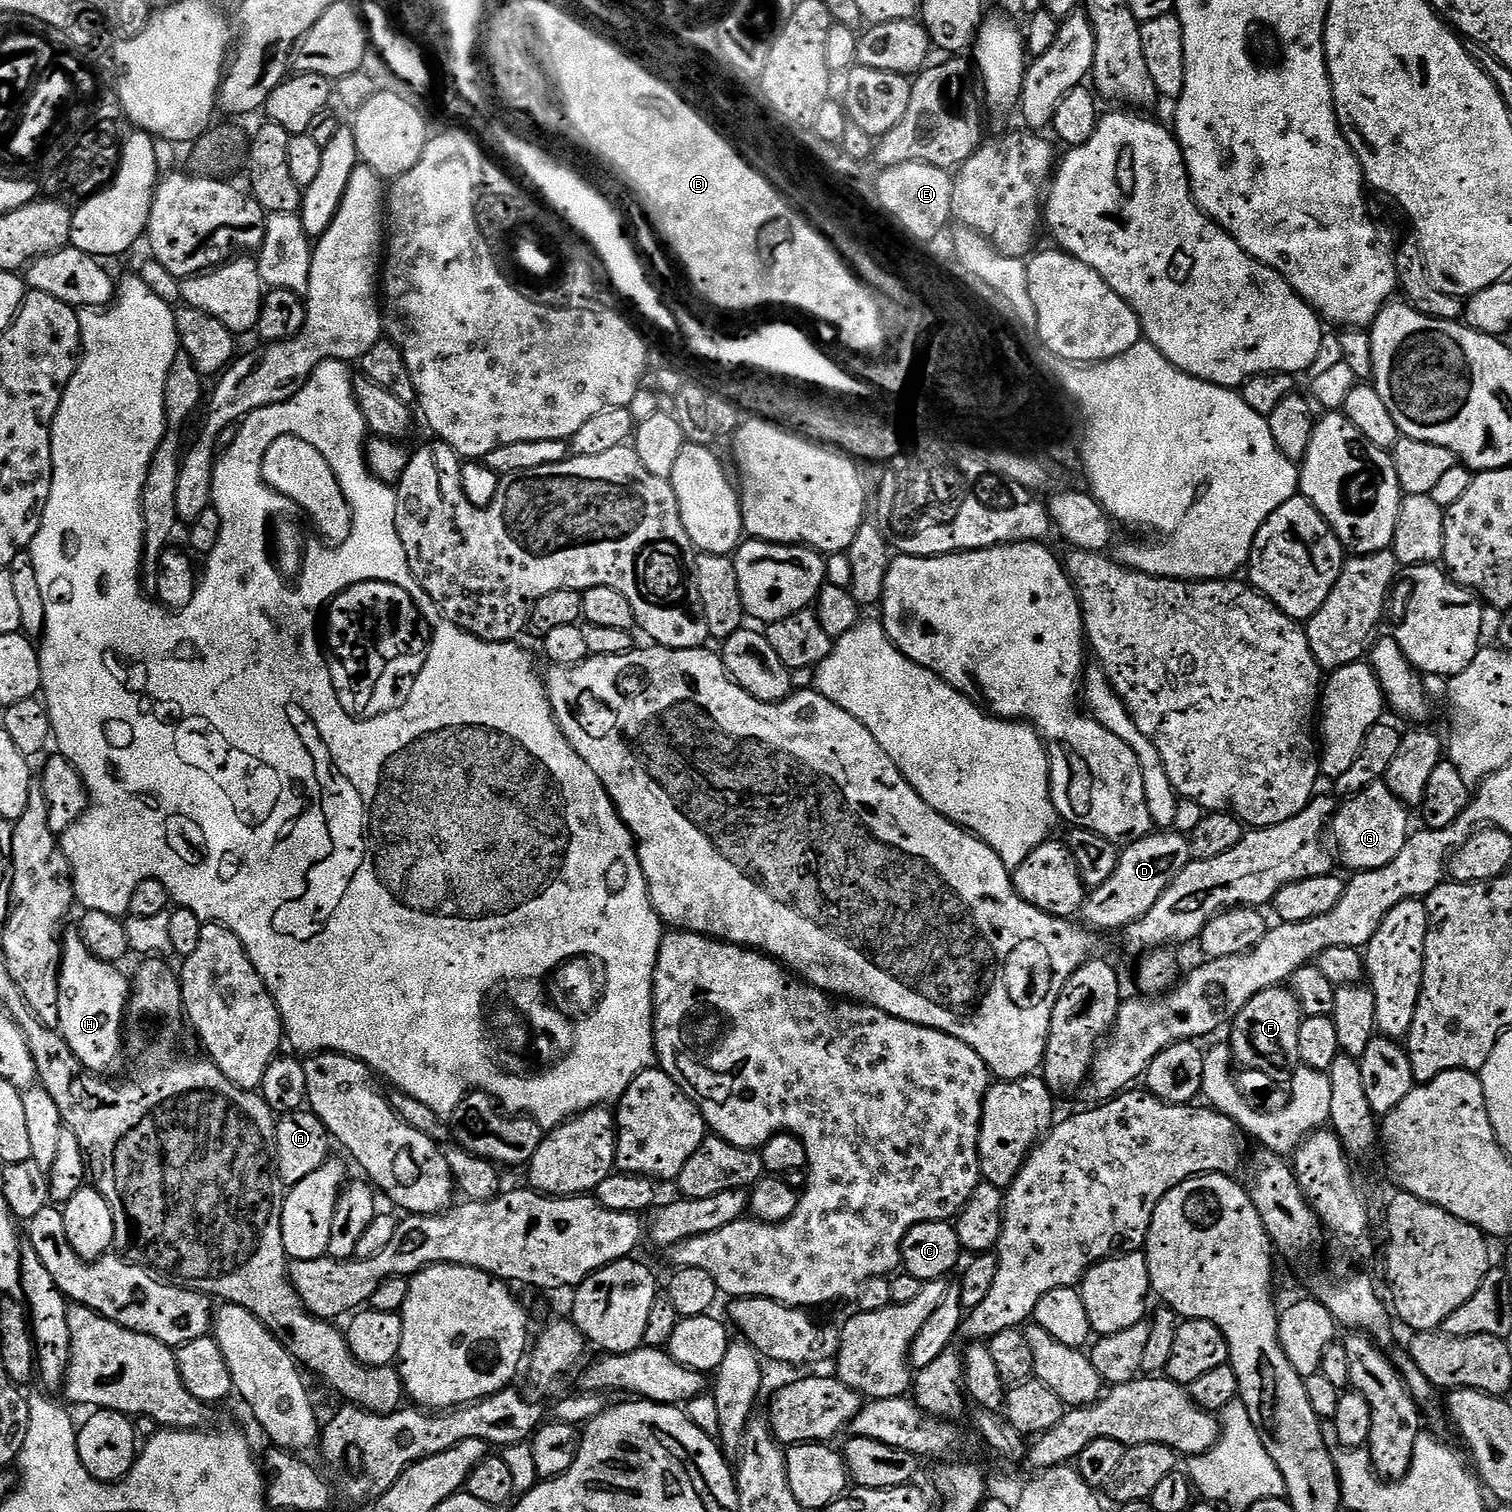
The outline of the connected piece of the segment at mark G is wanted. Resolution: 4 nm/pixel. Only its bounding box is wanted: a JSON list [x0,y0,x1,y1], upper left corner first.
[1330,782,1410,872]

